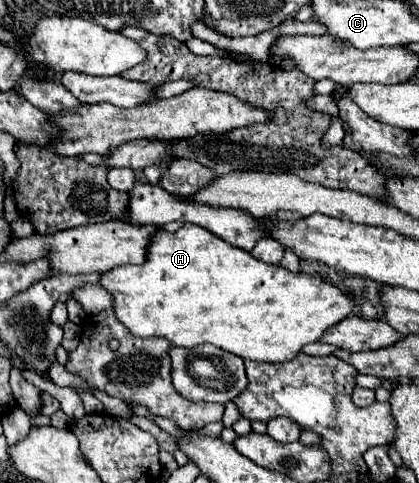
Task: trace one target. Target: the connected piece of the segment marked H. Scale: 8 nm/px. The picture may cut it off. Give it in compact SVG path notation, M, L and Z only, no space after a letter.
M186 223L174 233L158 229L150 241L142 265L114 267L106 271L100 281L100 287L114 297L114 313L118 315L118 321L136 337L162 335L172 345L186 349L200 343L212 343L242 359L284 363L294 359L300 353L300 347L316 343L328 327L354 311L352 297L346 297L334 285L320 281L316 275L294 275L280 265L256 261L250 253L232 247L198 225Z

